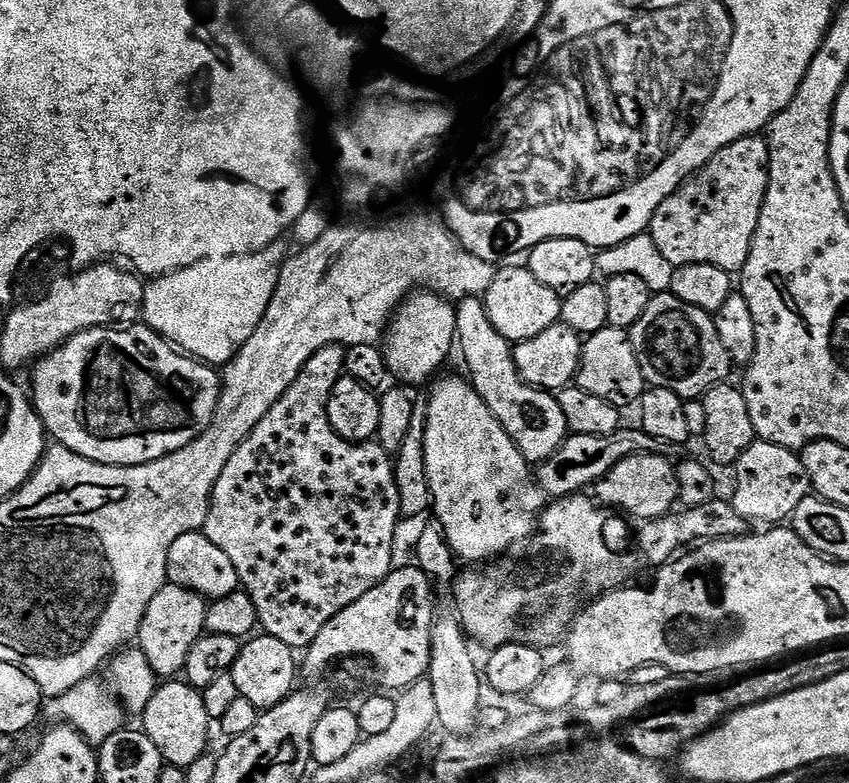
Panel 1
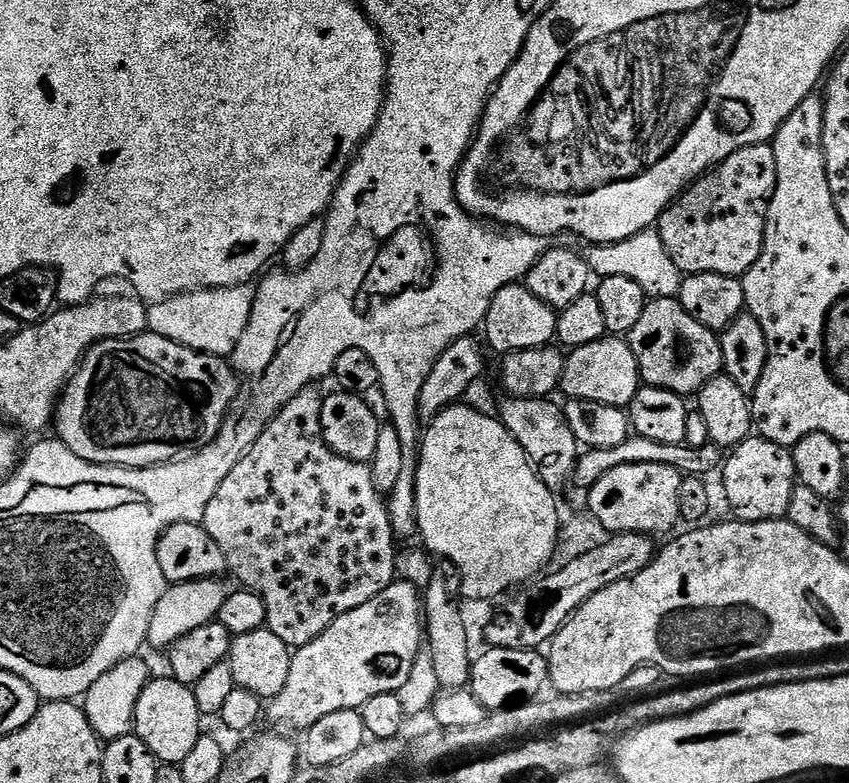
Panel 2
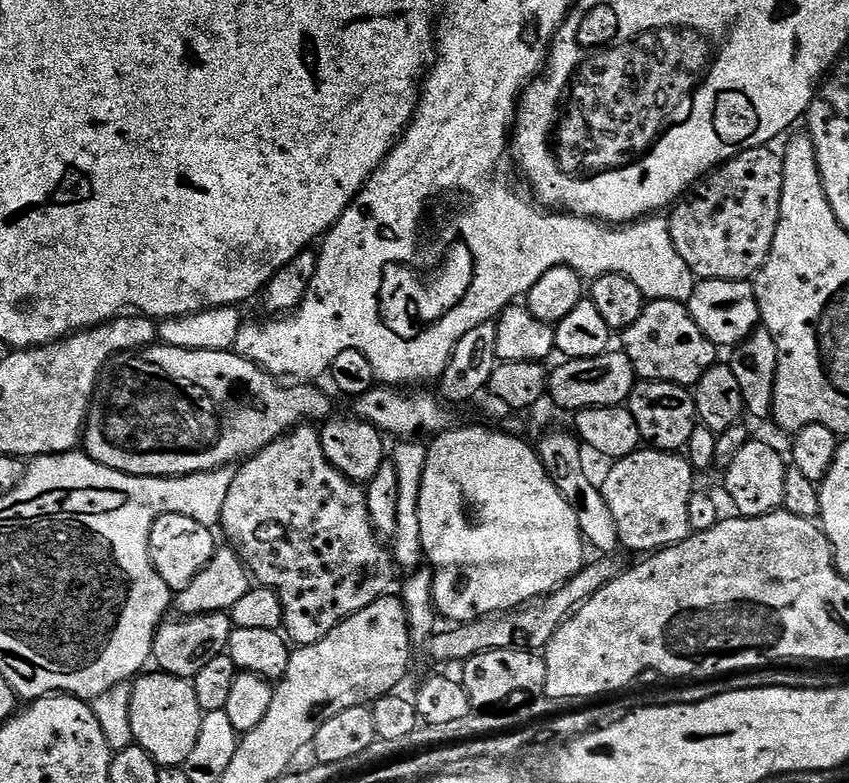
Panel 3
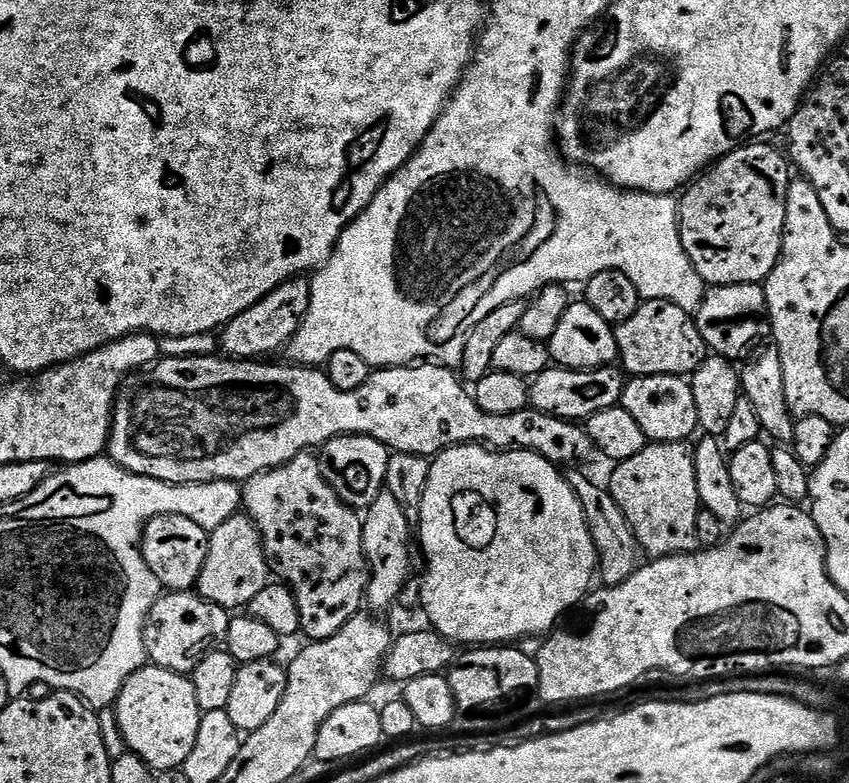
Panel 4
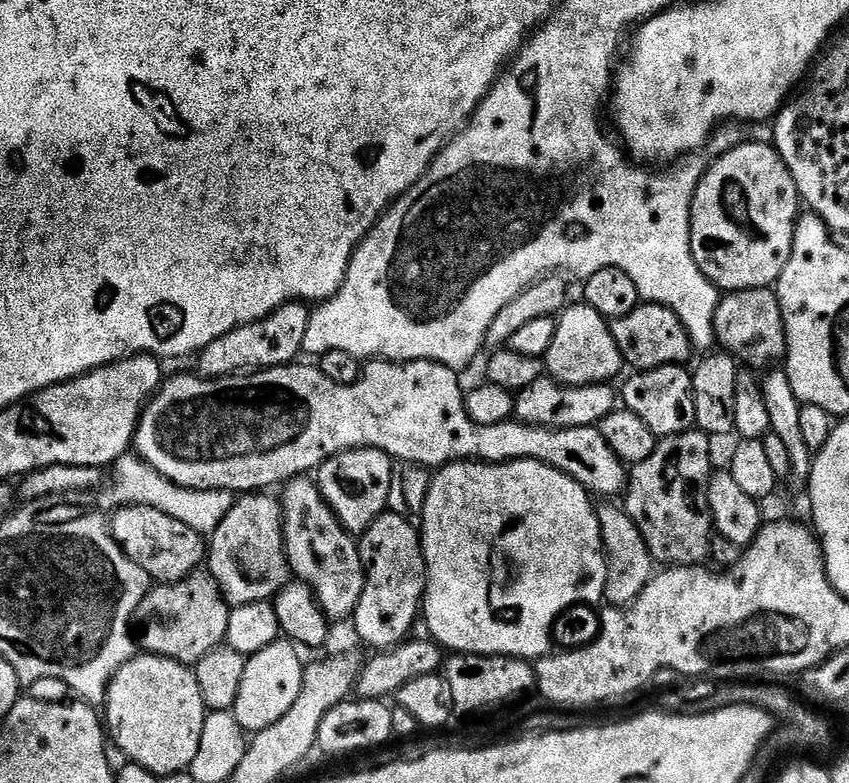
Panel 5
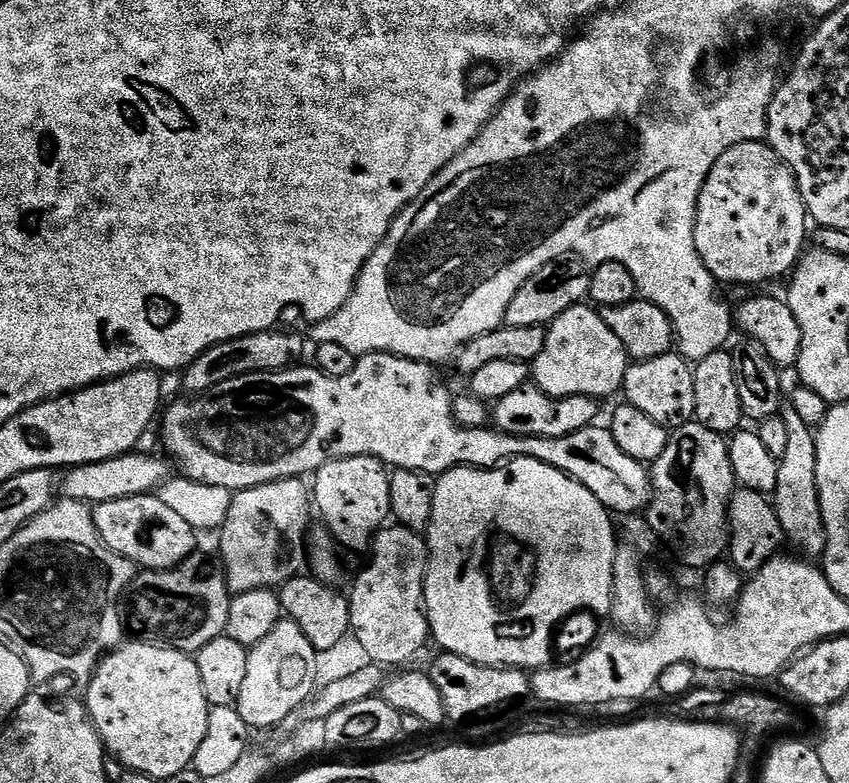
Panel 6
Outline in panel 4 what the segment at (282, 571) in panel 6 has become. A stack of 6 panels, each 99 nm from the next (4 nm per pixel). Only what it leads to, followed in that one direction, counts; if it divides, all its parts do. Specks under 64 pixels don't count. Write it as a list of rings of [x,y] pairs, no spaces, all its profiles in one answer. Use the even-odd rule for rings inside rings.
[[[237,514],[222,522],[222,526],[211,529],[208,557],[198,581],[200,595],[223,608],[244,610],[269,582],[270,569],[264,557],[264,543],[254,521],[249,520],[247,515]]]

